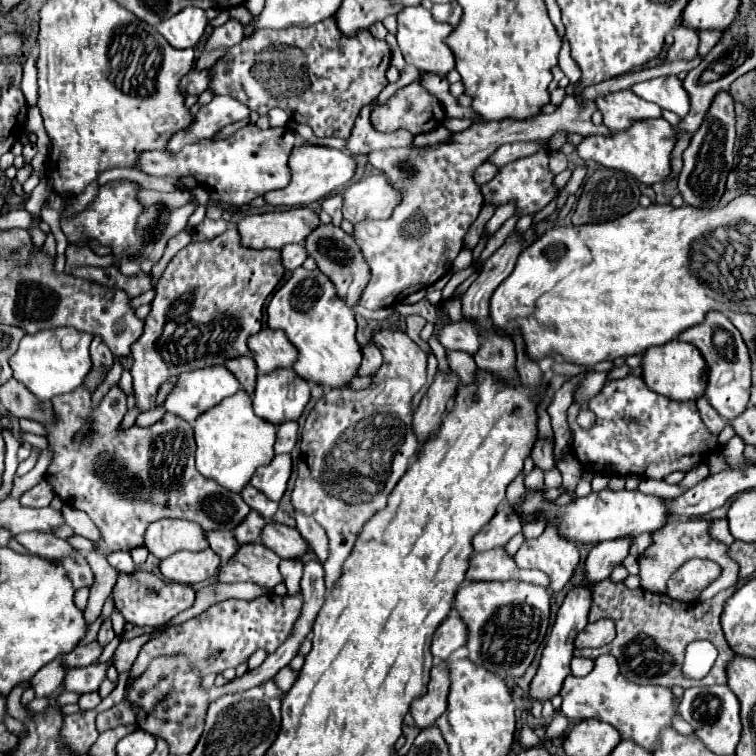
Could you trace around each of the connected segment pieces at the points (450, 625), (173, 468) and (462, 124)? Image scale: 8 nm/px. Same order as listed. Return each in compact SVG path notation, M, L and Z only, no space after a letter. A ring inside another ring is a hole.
M451 610L449 618L437 628L431 644L431 654L439 660L447 660L457 648L467 644L467 626L459 618L455 610Z
M83 386L75 388L73 392L69 392L69 394L65 394L65 396L55 396L51 402L53 402L53 408L55 408L55 414L57 414L57 424L47 426L47 430L49 430L47 440L49 440L49 450L53 450L53 460L51 460L49 468L47 468L45 478L51 482L51 486L53 486L55 494L59 494L59 496L61 496L61 500L63 500L65 504L71 504L71 506L75 506L75 508L79 508L79 510L87 512L87 514L89 514L89 518L93 520L93 524L95 524L95 526L101 530L101 534L103 534L103 542L99 542L99 544L97 544L97 550L87 554L87 562L89 562L89 566L91 566L91 570L93 570L93 574L95 574L95 582L93 582L93 588L91 588L91 592L89 592L89 600L87 600L87 608L85 608L85 616L87 616L89 624L91 624L91 622L101 614L103 604L105 604L107 596L111 594L111 590L113 590L117 581L117 570L113 569L109 565L107 554L117 552L117 550L131 552L133 548L141 548L141 546L145 546L145 540L143 540L143 538L145 538L145 530L149 528L149 524L151 524L151 522L161 520L161 518L183 518L183 520L193 520L193 522L201 524L205 530L235 530L235 528L237 528L237 526L247 518L247 514L251 512L251 508L241 500L241 494L237 494L237 492L229 492L227 488L223 488L223 486L215 484L213 480L207 480L205 476L201 476L201 474L197 472L197 468L195 468L195 440L193 440L193 428L191 428L185 420L177 420L177 416L169 416L169 414L165 414L159 422L155 422L155 424L153 424L153 426L149 426L149 428L137 428L137 426L131 426L127 432L117 432L117 426L121 424L121 420L123 420L125 412L127 412L127 396L119 390L119 386L113 386L113 388L103 396L101 404L97 406L97 410L95 410L93 414L91 414L91 396L87 396L87 398L85 398L85 388L83 388ZM89 414L91 414L91 418L89 418L89 436L91 436L91 440L85 440L85 442L73 442L73 440L71 440L71 438L73 438L73 434L75 434L75 432L79 432L79 428L83 426L83 422L87 420L87 416L89 416Z
M447 118L445 122L443 122L443 126L451 132L451 134L455 134L455 132L463 132L465 128L469 128L473 122L471 120L467 120L467 118Z

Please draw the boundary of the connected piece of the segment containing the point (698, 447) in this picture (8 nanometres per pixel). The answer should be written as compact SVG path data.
M627 376L621 380L613 380L603 386L603 390L589 402L589 410L595 414L595 426L591 430L583 430L577 424L579 404L571 404L567 410L569 426L573 430L573 454L583 464L583 468L589 468L593 472L607 472L607 474L635 474L639 478L653 478L661 480L671 472L689 472L693 466L707 460L711 452L719 448L717 436L707 430L703 420L699 418L695 402L677 402L667 396L651 392L641 376Z

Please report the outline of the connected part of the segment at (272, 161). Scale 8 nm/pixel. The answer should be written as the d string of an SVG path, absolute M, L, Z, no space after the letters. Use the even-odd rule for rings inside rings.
M249 124L237 130L227 138L205 138L197 144L189 144L177 152L173 150L155 150L141 156L141 170L151 176L171 176L187 178L193 176L209 196L223 204L245 206L253 198L263 196L271 190L285 188L291 180L291 168L287 164L291 148L295 142L295 132L291 128L267 128L261 130L255 124Z

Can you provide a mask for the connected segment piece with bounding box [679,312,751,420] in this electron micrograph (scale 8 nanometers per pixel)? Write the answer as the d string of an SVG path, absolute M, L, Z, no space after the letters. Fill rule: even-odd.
M711 312L705 322L701 322L699 326L693 326L685 332L681 332L679 340L689 342L693 346L699 348L705 364L707 364L707 388L705 388L705 398L709 400L709 404L725 418L725 420L735 420L739 414L745 412L747 404L749 404L749 390L751 390L751 360L749 360L749 352L747 346L741 338L741 334L737 332L737 328L733 328L733 324L727 320L725 314L721 312ZM715 330L725 330L727 332L727 340L723 340L721 344L713 342L713 334Z

